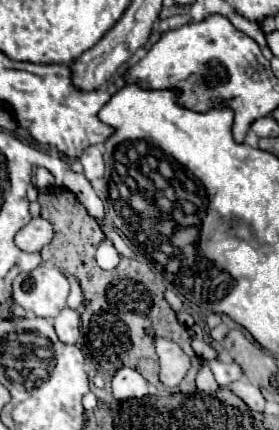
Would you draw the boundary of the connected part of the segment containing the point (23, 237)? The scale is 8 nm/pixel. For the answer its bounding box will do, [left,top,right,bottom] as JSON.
[16,203,54,253]

